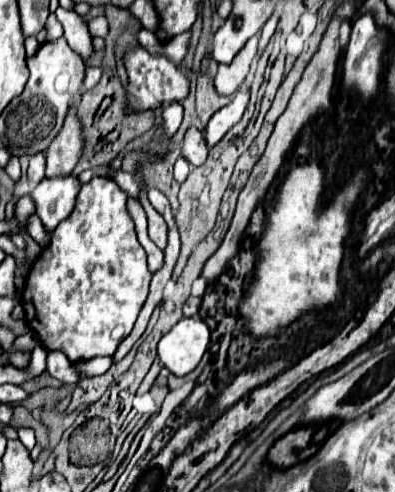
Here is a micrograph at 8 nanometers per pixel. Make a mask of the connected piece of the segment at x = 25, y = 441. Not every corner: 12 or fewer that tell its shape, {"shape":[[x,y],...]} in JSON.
{"shape":[[20,428],[19,440],[30,451],[36,444],[33,429]]}

